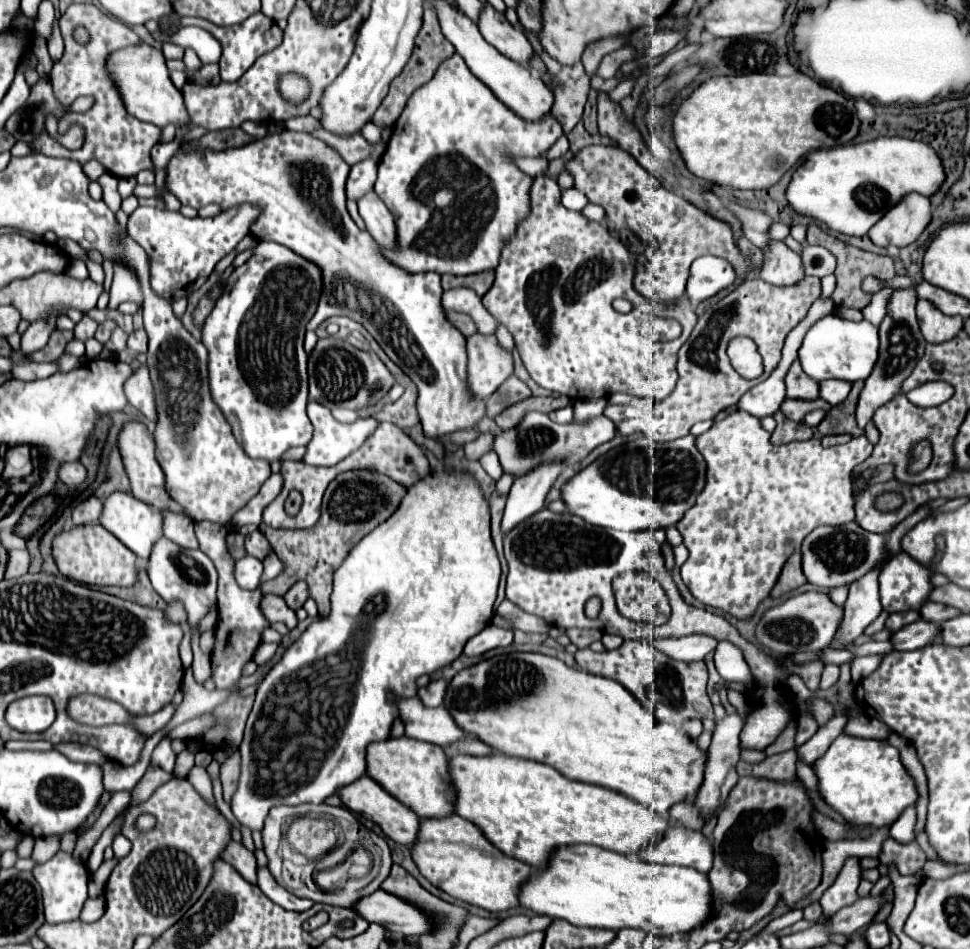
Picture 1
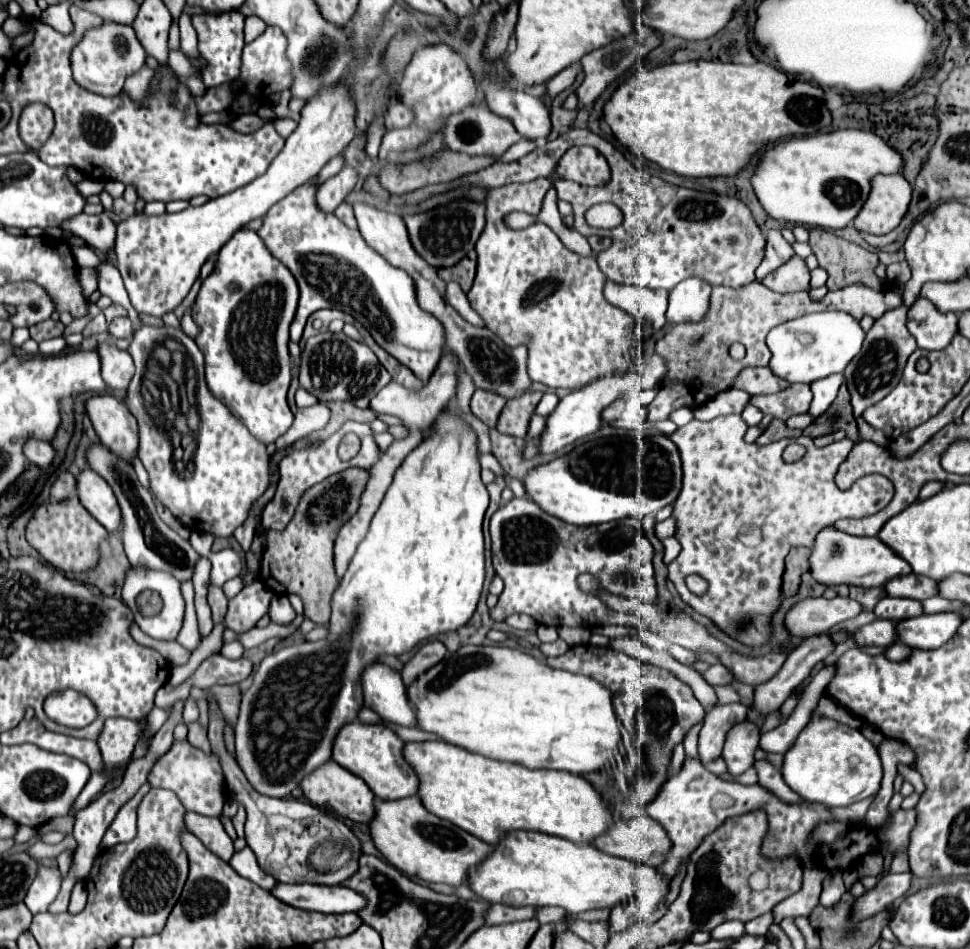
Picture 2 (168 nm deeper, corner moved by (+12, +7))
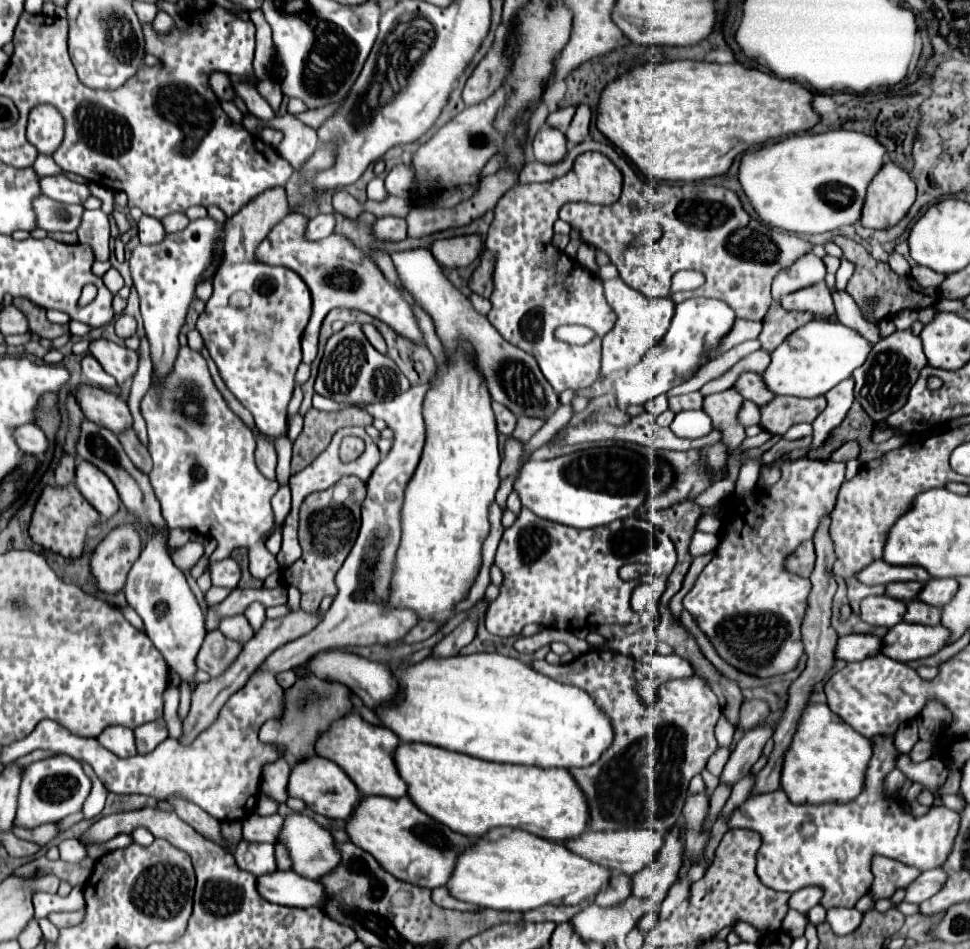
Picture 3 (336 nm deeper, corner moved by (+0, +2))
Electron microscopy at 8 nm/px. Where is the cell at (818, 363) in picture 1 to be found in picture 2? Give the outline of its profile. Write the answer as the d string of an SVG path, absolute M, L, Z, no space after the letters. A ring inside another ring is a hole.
M844 311L810 313L774 327L768 333L768 347L772 351L772 371L790 383L812 383L828 377L830 373L842 373L846 365L860 353L864 341L864 329L860 321Z

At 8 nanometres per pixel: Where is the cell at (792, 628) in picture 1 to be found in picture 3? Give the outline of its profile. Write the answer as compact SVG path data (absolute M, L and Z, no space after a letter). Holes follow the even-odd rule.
M868 596L860 604L860 618L870 626L892 628L902 622L906 614L906 602L890 596Z

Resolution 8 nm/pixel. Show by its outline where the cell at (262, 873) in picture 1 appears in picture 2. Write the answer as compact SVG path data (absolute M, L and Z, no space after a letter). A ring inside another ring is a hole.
M244 847L242 851L236 851L234 857L230 859L230 865L232 865L232 869L234 869L238 875L242 875L244 879L250 879L252 883L256 883L258 887L262 887L262 889L266 889L266 891L272 891L272 889L278 885L278 881L276 881L272 875L264 873L264 871L258 867L256 857L254 857L254 853L252 853L250 847Z

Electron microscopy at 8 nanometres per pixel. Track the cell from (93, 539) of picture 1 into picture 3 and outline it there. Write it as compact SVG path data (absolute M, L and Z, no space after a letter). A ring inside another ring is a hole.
M74 484L68 486L44 486L40 498L34 504L30 520L30 538L46 550L58 552L66 558L76 558L84 550L86 530L98 522L98 512L86 502Z

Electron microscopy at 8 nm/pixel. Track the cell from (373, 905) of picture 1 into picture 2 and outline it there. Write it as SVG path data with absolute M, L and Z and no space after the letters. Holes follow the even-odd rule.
M276 885L276 891L272 891L280 901L298 907L298 909L308 909L308 911L320 911L320 913L358 913L362 911L368 901L362 893L352 891L350 887L334 885L334 887L324 887L324 885Z

